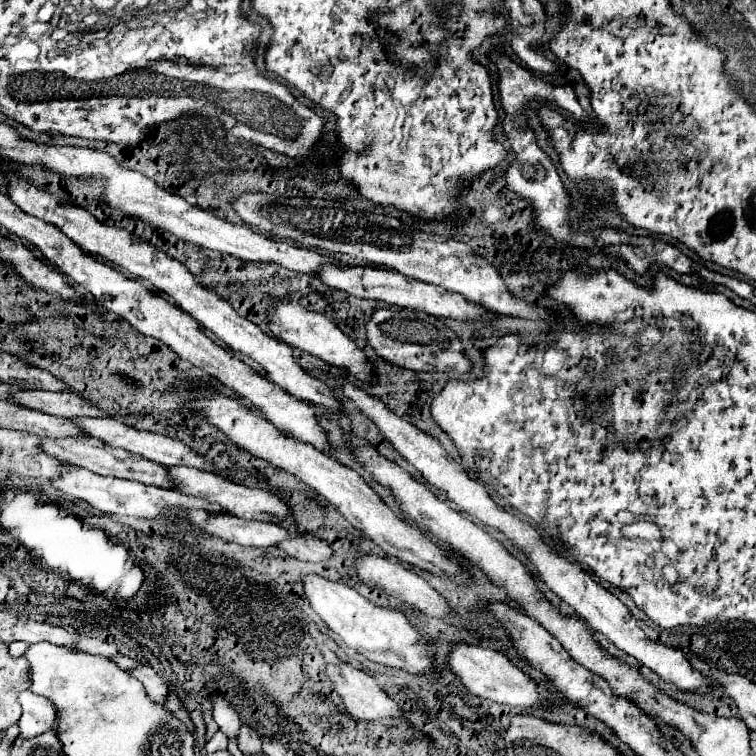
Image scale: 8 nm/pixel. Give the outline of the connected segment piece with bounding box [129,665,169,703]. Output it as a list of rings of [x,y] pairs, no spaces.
[[[141,665],[137,667],[135,671],[129,671],[131,675],[137,675],[137,679],[145,685],[147,689],[147,695],[155,701],[155,703],[165,703],[167,701],[167,695],[169,695],[169,683],[157,675],[151,667],[147,665]]]

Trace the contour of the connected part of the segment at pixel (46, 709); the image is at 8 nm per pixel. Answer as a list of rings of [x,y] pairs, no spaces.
[[[21,691],[19,703],[23,709],[23,715],[19,719],[19,729],[23,739],[29,739],[43,731],[53,729],[55,707],[51,705],[49,699],[43,699],[31,691]]]

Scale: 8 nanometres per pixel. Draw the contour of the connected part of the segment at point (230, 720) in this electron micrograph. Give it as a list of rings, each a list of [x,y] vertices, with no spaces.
[[[209,693],[209,701],[213,705],[211,713],[213,713],[213,719],[219,725],[219,729],[227,737],[231,737],[231,735],[237,737],[237,731],[239,731],[241,721],[239,721],[239,715],[237,715],[235,707],[223,697],[223,693]]]

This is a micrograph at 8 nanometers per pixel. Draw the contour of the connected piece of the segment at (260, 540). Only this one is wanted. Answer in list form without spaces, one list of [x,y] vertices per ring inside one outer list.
[[[189,511],[189,521],[193,521],[193,527],[199,527],[209,535],[251,547],[277,547],[291,537],[285,527],[275,523],[245,521],[235,515],[205,515],[205,511]]]

